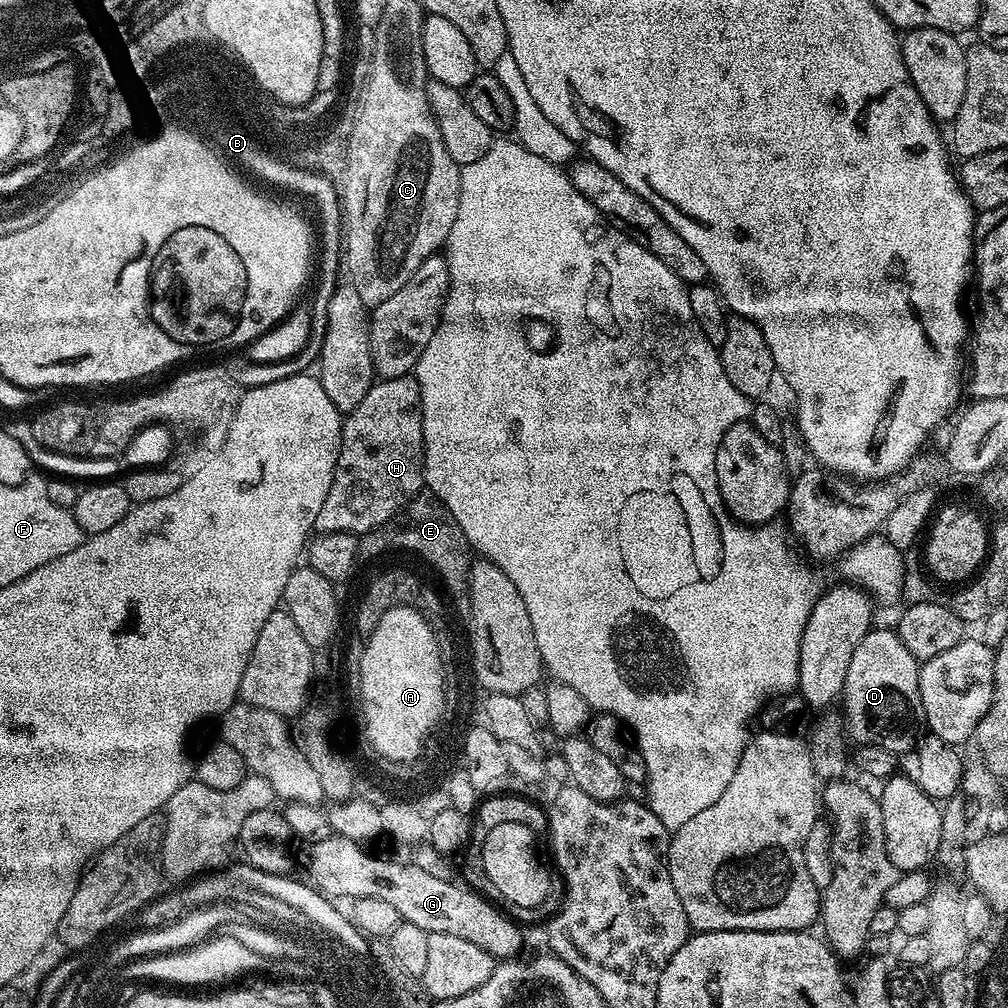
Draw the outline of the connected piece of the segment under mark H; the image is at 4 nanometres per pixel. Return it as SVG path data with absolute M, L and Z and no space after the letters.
M415 375L407 376L390 376L381 379L379 382L373 383L371 390L366 394L366 398L362 398L362 402L358 402L358 406L354 406L352 412L347 413L343 417L342 427L340 429L340 449L338 450L338 462L334 470L334 478L330 482L330 494L326 494L326 502L322 502L322 510L318 510L318 518L316 519L315 531L321 532L351 532L358 534L361 528L365 528L368 532L372 528L382 527L396 511L397 507L403 506L406 502L410 502L419 496L425 487L425 482L419 478L420 468L420 428L419 416L422 415L420 409L420 387L416 381Z

